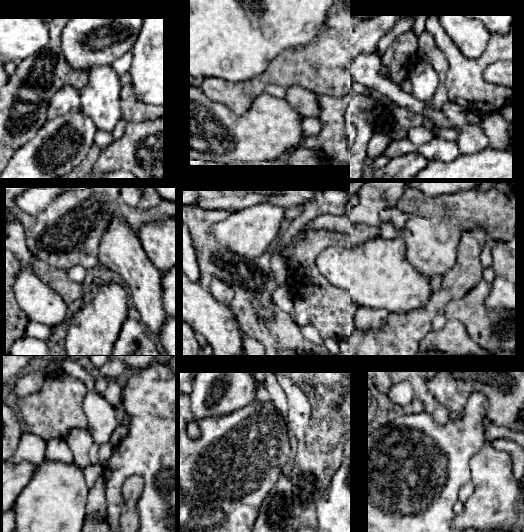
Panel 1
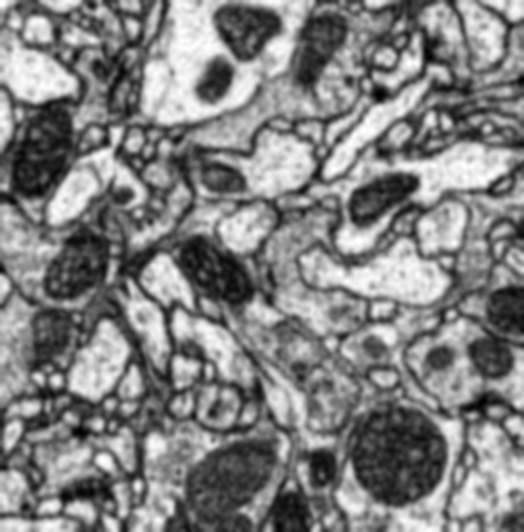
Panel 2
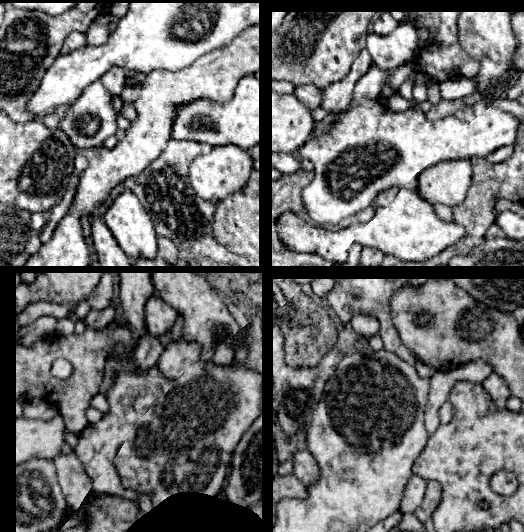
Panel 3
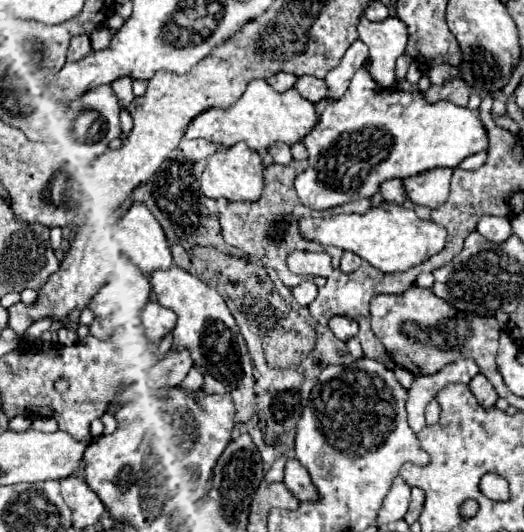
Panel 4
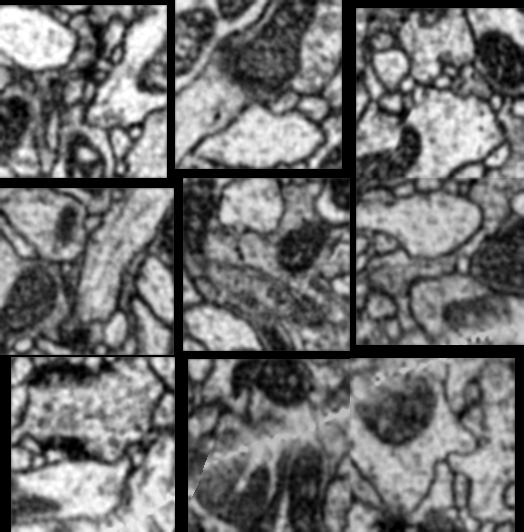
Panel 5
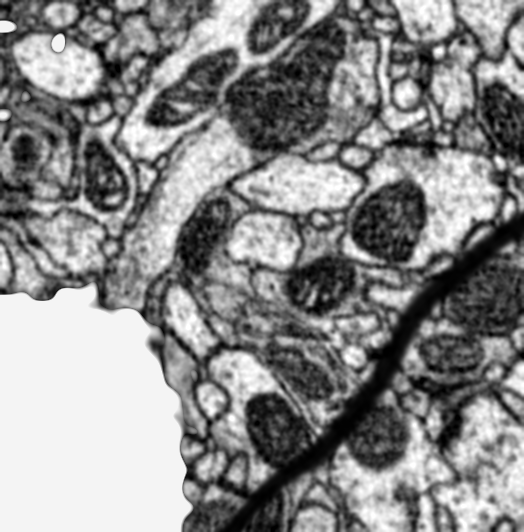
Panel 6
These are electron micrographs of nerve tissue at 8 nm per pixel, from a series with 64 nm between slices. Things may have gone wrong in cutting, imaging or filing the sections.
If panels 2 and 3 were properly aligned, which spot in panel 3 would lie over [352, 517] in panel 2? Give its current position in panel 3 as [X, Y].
[319, 461]

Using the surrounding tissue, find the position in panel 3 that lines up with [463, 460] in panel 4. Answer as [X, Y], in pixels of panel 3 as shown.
[477, 458]

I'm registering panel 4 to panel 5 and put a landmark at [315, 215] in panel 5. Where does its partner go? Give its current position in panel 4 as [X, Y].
[296, 194]

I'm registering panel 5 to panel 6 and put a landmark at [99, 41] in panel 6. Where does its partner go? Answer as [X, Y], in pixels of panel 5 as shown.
[77, 17]

